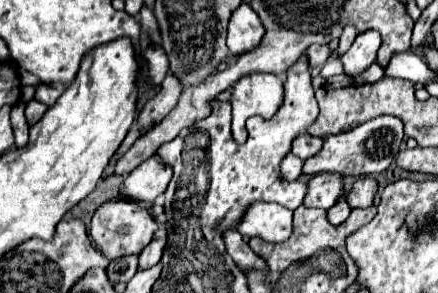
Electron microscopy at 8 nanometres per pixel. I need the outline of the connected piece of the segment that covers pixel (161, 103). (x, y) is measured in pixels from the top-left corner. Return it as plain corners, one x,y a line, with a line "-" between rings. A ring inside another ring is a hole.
165,76
161,90
155,98
147,100
145,106
137,112
135,124
139,124
141,128
141,136
155,124
159,124
175,106
177,100
181,96
181,84
177,84
177,80
173,80
173,76

